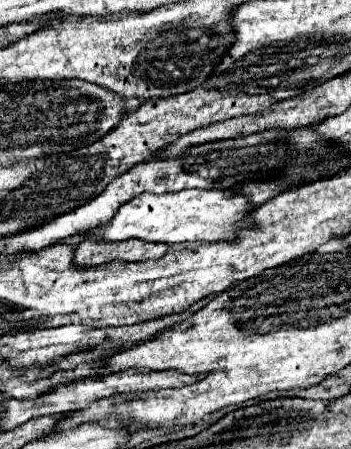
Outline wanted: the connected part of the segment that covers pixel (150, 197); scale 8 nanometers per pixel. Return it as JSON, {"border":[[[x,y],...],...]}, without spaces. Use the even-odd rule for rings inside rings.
{"border":[[[182,189],[176,193],[142,193],[132,201],[120,205],[116,217],[92,233],[78,233],[82,239],[96,241],[124,241],[124,239],[142,239],[154,243],[182,243],[182,241],[232,241],[236,227],[244,221],[246,213],[252,211],[248,201],[242,195],[230,191],[202,191],[202,189]]]}

